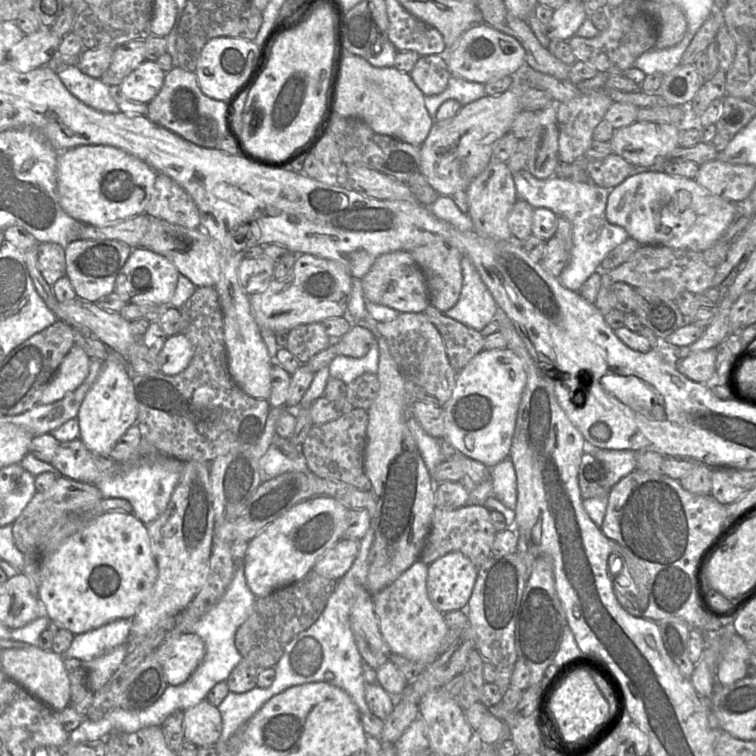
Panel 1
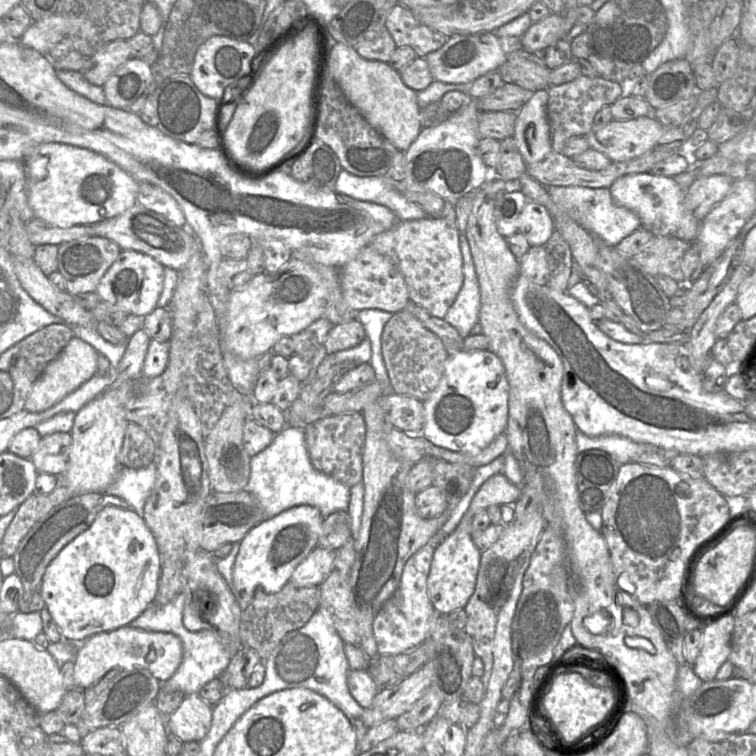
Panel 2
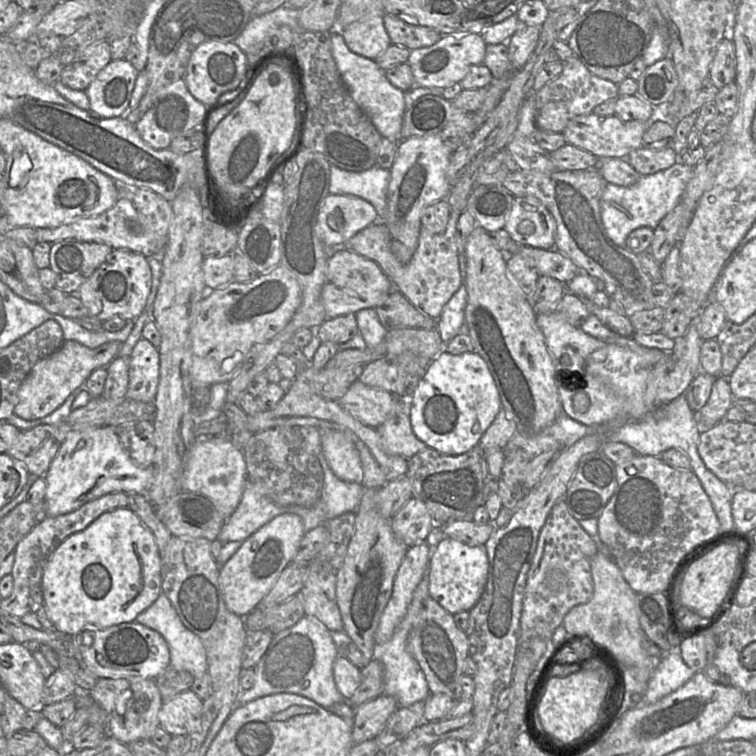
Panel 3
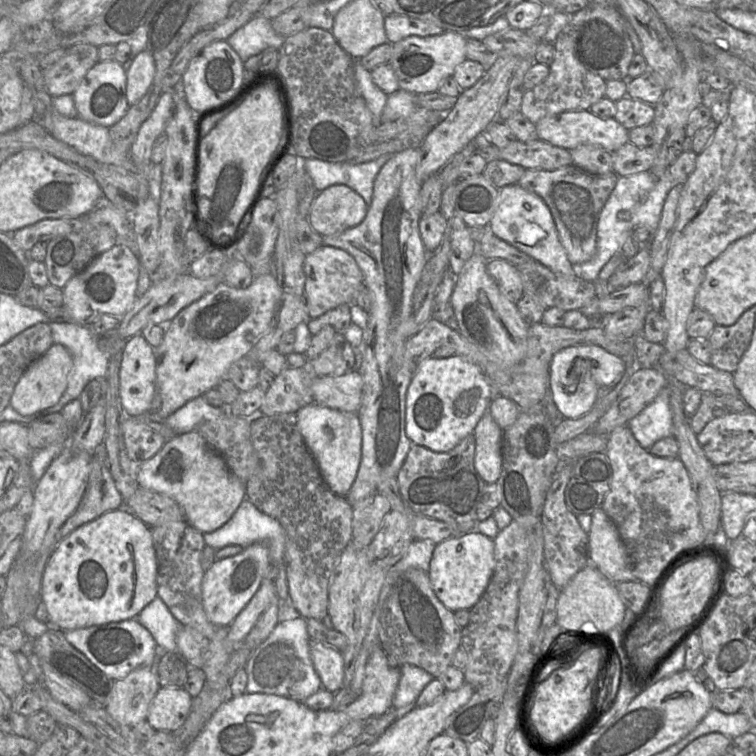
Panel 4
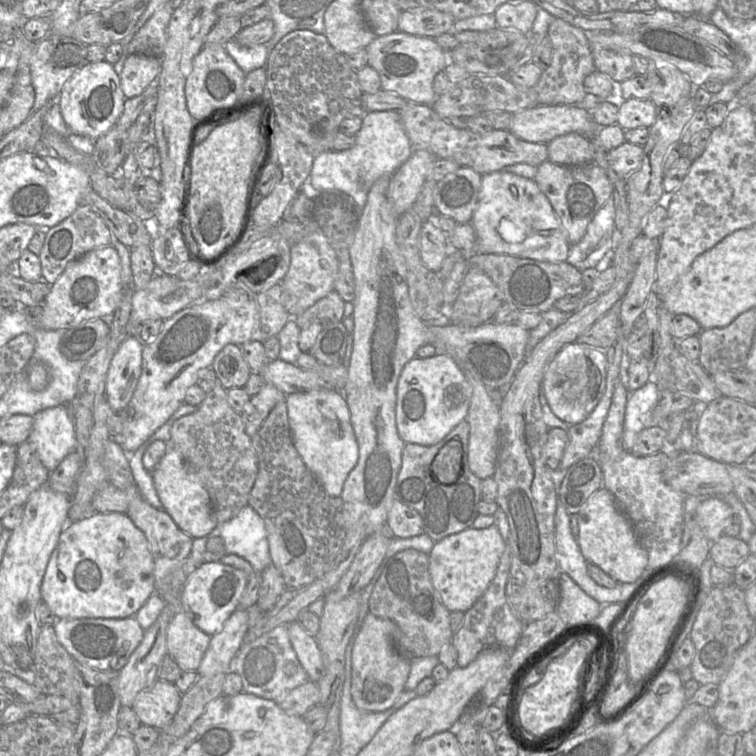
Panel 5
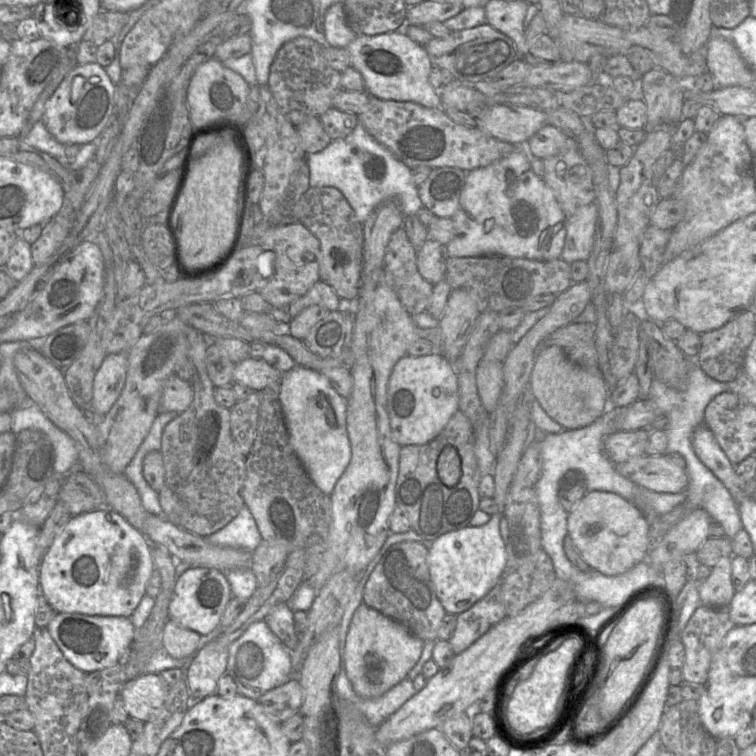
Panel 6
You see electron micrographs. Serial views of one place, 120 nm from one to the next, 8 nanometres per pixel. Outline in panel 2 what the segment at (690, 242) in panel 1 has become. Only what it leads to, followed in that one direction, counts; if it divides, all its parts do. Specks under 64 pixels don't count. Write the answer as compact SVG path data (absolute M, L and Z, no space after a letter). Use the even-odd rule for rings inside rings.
M651 173L631 174L614 181L609 189L614 203L637 214L641 228L647 229L654 236L673 236L691 243L695 241L701 221L686 208L686 190L673 177Z

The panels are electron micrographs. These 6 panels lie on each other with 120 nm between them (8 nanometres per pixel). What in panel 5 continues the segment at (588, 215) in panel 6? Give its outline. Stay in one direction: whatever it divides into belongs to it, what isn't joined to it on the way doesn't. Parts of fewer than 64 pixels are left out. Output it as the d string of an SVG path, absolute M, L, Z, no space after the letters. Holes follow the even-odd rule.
M611 196L589 223L580 242L569 246L567 263L582 272L596 268L609 252L613 252L615 205Z

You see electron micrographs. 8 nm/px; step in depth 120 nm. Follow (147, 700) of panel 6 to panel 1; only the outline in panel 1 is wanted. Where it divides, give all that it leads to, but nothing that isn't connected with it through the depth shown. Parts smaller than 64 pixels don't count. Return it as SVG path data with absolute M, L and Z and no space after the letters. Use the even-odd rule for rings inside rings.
M208 700L184 711L185 739L198 747L214 746L222 732L222 718L218 707Z

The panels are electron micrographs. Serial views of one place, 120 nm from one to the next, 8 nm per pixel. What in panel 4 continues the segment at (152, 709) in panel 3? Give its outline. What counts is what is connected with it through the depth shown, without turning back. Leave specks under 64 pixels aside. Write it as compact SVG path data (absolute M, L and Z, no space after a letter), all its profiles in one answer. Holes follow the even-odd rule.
M157 656L152 664L138 668L115 682L112 697L105 707L114 720L129 727L147 720L150 704L161 687L159 663Z

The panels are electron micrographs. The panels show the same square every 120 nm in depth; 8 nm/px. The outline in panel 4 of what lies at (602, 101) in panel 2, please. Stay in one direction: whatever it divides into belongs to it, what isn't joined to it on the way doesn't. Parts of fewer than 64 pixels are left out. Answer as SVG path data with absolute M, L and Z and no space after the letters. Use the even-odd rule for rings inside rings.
M573 26L564 28L553 42L554 61L549 66L549 74L540 84L525 91L521 112L533 124L544 117L565 111L588 110L605 97L606 81L587 70L574 54Z

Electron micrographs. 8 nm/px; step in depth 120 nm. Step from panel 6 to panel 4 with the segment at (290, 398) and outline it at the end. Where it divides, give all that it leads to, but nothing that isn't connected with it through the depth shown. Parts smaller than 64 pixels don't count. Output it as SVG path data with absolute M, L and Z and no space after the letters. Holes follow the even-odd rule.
M315 402L301 408L296 416L299 430L329 489L339 496L346 496L356 479L362 457L363 434L358 414Z

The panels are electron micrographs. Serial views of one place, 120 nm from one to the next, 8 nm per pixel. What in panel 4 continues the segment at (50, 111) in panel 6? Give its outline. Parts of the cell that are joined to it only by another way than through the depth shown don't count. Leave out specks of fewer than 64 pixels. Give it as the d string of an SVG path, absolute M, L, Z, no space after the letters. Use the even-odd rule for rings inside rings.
M117 61L95 64L72 94L78 117L107 128L116 124L130 107L126 96L126 84L126 71L122 64Z

